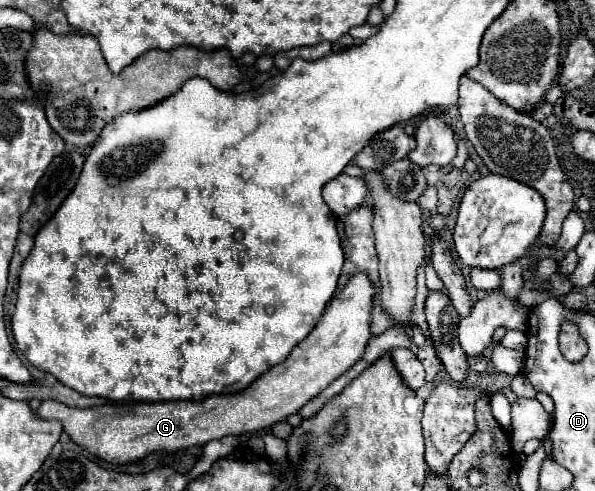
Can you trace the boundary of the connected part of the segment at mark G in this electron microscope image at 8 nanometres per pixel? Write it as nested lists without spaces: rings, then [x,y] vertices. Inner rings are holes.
[[[359,272],[355,274],[349,284],[341,290],[339,296],[331,300],[331,304],[325,310],[325,316],[319,320],[319,324],[311,330],[311,334],[299,342],[293,352],[287,356],[285,362],[273,366],[267,370],[267,374],[259,376],[255,382],[249,384],[245,392],[235,394],[213,394],[207,396],[201,402],[137,402],[137,404],[123,404],[123,406],[103,406],[103,408],[69,408],[57,400],[45,400],[41,402],[37,414],[45,420],[61,420],[63,430],[71,436],[73,442],[87,448],[91,454],[105,462],[113,464],[127,464],[145,458],[151,452],[175,452],[181,448],[191,446],[205,446],[209,440],[223,438],[227,434],[239,436],[245,432],[257,432],[257,430],[269,430],[273,424],[285,420],[287,416],[295,414],[305,406],[309,400],[313,400],[321,390],[325,390],[335,378],[339,378],[345,370],[349,370],[365,350],[365,344],[369,342],[369,320],[371,320],[371,306],[373,306],[373,290],[369,278]]]

